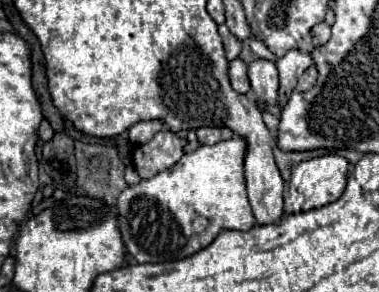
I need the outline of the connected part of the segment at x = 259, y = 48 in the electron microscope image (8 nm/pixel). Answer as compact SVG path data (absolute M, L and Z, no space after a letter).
M251 37L251 51L253 51L253 55L257 55L257 57L261 57L261 59L269 59L269 61L277 61L277 57L265 47L265 43L263 41L259 41L257 37Z

